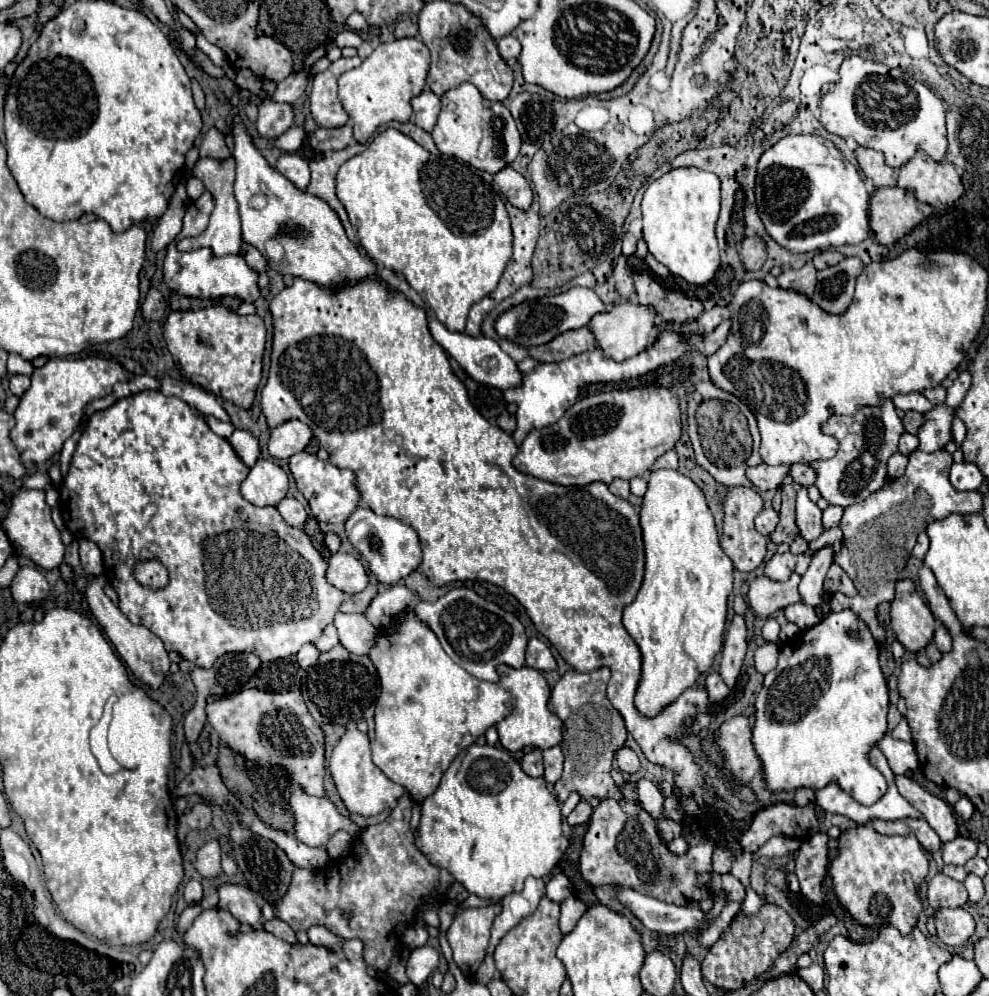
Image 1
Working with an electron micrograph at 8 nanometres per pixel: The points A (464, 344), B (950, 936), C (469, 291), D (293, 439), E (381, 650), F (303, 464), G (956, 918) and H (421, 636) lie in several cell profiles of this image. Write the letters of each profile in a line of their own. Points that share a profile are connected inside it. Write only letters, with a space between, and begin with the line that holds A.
A
B G
C
D
E H
F

